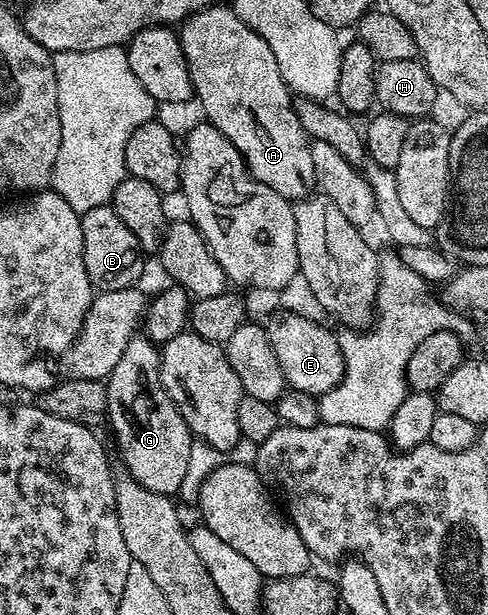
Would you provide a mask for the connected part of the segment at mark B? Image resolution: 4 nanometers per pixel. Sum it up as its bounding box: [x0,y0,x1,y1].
[81,204,146,292]

